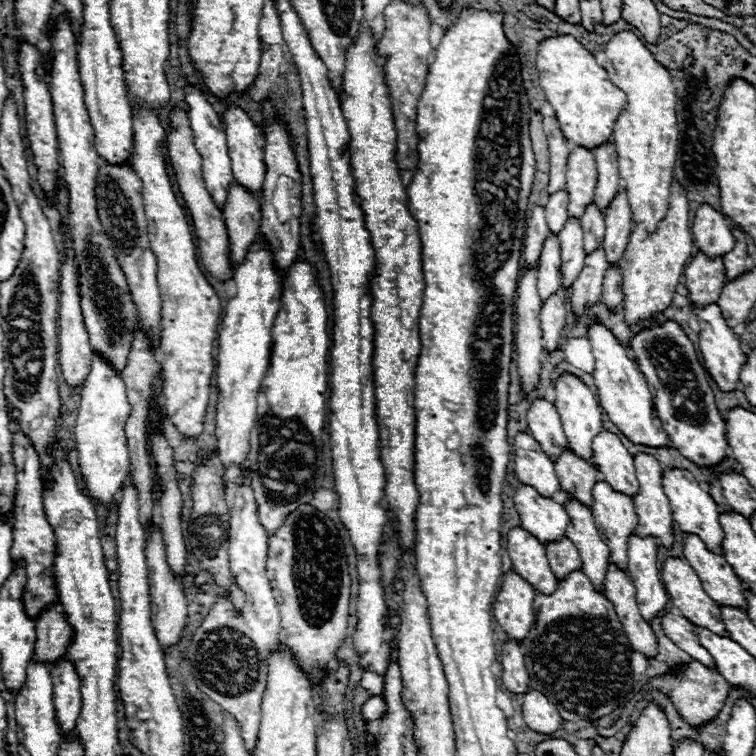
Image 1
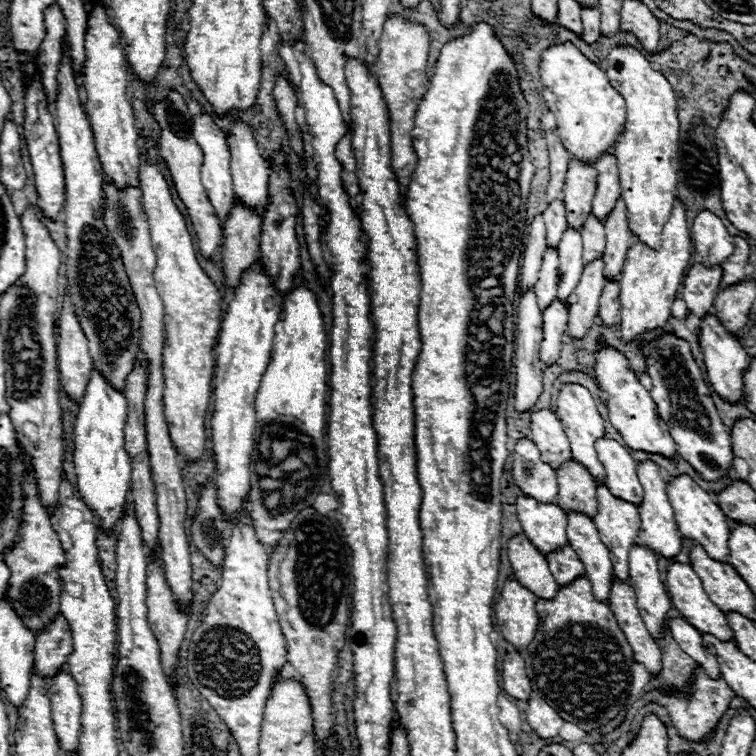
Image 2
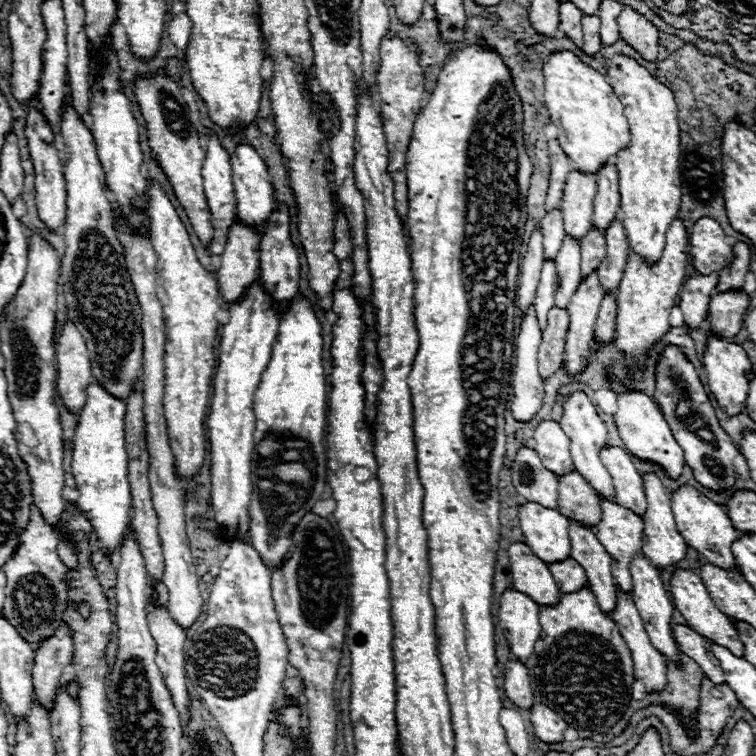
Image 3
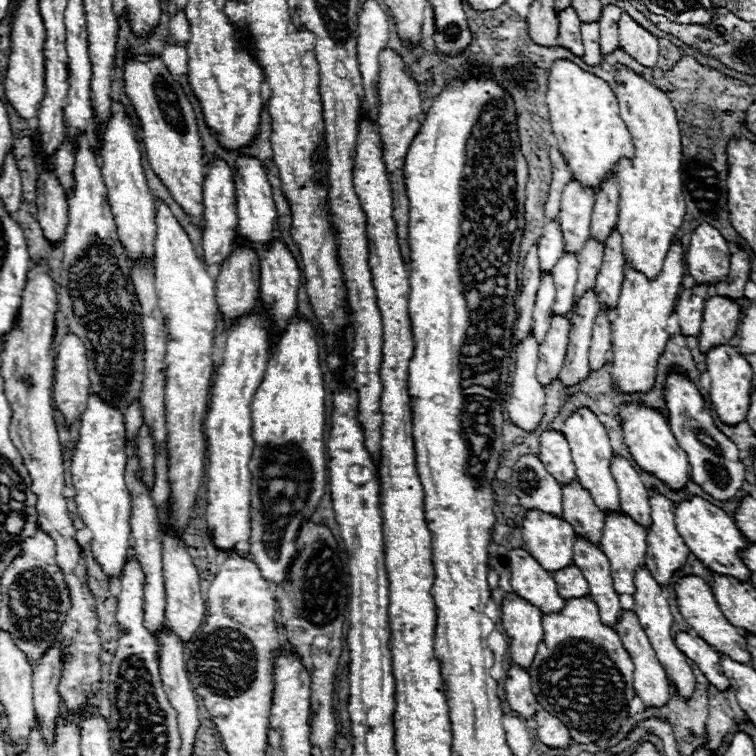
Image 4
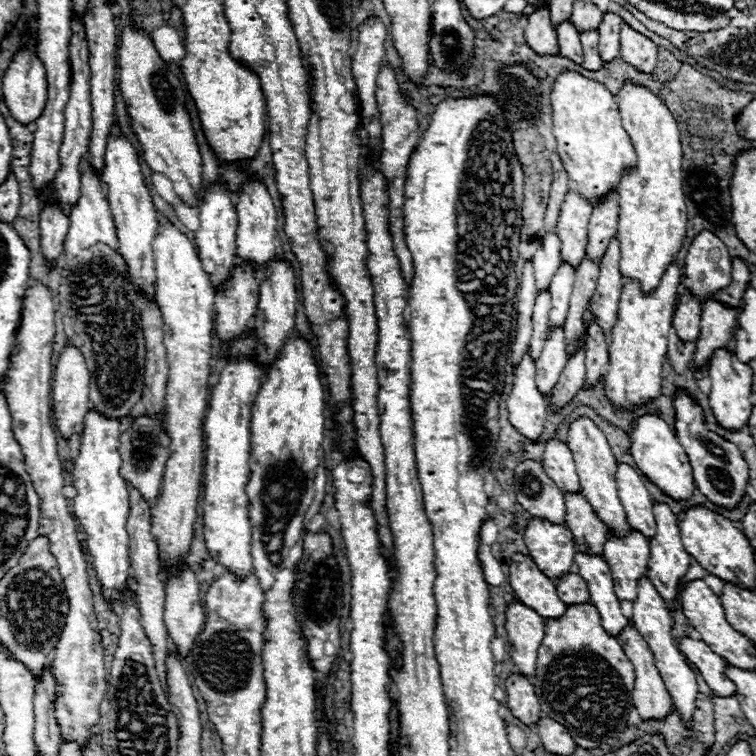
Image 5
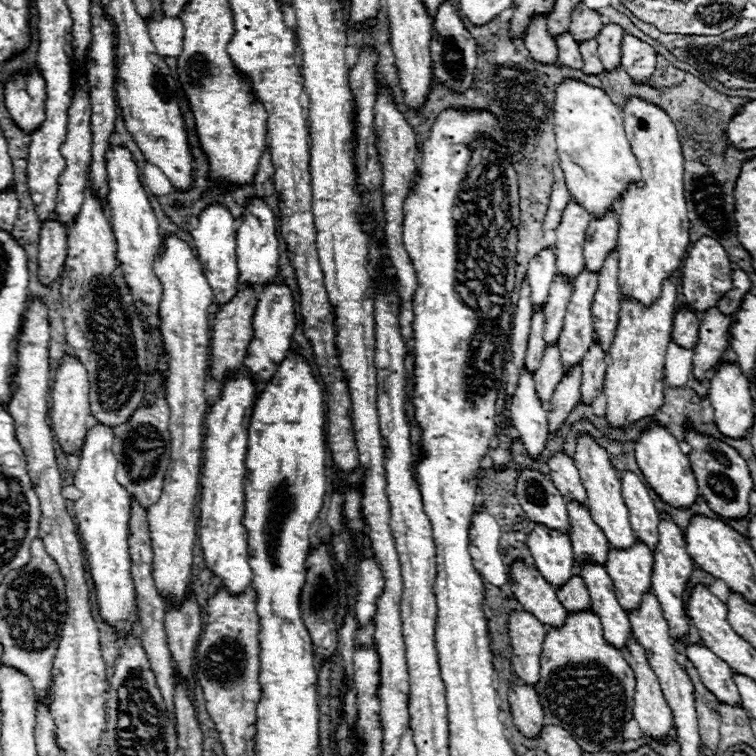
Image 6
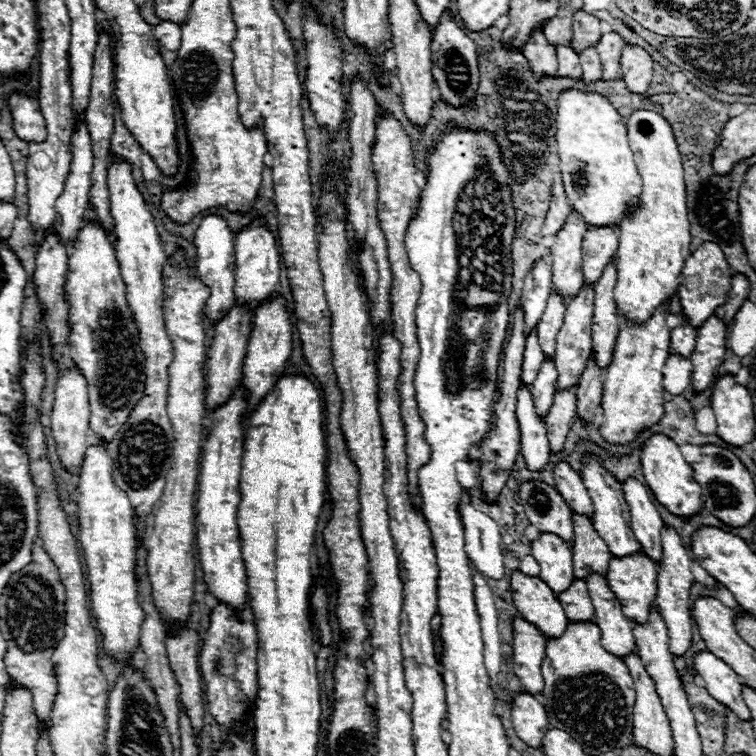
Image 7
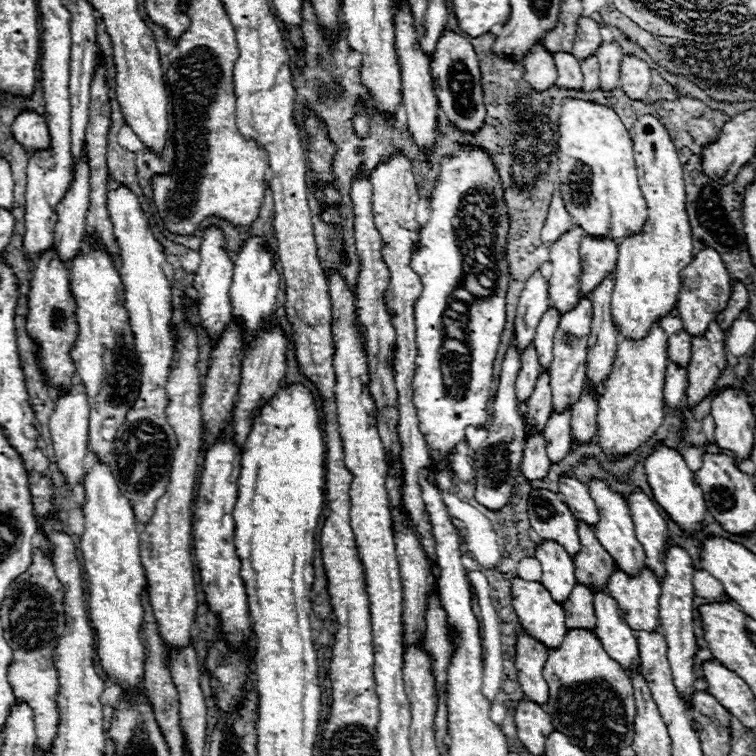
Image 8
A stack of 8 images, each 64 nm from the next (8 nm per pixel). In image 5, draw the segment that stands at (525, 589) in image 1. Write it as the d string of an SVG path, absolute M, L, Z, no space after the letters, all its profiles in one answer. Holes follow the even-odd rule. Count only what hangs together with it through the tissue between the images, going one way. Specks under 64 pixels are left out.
M512 602L506 608L506 632L510 640L510 656L518 672L532 676L538 646L544 638L544 618L522 602Z

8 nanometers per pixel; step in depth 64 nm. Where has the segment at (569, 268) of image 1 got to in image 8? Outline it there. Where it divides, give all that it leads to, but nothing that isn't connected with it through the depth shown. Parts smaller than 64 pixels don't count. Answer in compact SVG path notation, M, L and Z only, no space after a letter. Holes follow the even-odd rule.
M548 308L536 328L536 336L534 336L534 344L538 350L538 360L542 370L550 366L552 362L552 344L554 344L554 334L556 334L556 326L560 322L562 314L558 314L556 308Z

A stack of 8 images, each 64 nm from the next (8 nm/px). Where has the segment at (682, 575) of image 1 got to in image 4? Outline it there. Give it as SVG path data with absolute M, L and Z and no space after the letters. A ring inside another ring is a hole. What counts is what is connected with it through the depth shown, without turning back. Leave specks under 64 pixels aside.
M690 574L690 576L678 578L678 580L674 582L674 592L676 592L676 604L678 604L680 614L684 616L684 620L694 628L694 632L696 632L700 638L708 640L708 644L712 644L712 648L716 648L718 652L728 654L728 656L730 656L732 660L736 660L736 662L744 662L744 664L750 662L750 654L748 654L748 650L746 650L746 638L740 634L740 630L738 630L736 626L732 626L732 624L724 618L720 606L718 606L716 600L714 600L714 594L712 594L710 586L708 586L700 576Z

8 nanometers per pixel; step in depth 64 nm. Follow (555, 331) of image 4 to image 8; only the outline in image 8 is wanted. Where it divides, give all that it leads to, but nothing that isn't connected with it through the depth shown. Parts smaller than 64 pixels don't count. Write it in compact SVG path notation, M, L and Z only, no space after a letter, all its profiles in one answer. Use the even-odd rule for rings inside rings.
M540 372L534 392L528 400L528 424L532 424L536 430L542 428L542 416L548 422L548 416L552 414L552 388L550 388L550 372Z

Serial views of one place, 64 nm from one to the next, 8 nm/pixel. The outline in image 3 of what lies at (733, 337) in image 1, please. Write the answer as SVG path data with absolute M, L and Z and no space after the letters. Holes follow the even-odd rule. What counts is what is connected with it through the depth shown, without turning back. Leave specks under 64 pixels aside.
M708 334L706 340L706 350L704 350L704 368L708 372L708 388L714 394L716 402L728 412L728 414L738 414L746 402L748 396L748 378L746 374L752 372L752 362L748 360L748 354L744 352L742 346L726 342L724 338L716 334Z

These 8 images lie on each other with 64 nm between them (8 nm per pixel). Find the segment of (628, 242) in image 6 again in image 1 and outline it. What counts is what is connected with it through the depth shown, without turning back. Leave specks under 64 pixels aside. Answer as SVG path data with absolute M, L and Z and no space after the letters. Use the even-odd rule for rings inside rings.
M622 30L614 34L604 44L604 60L598 60L610 80L626 94L626 106L622 108L622 114L618 116L614 124L614 146L618 152L618 168L620 178L624 182L624 188L628 192L628 202L632 208L632 222L644 222L646 228L652 232L656 230L658 222L666 216L668 210L668 196L670 196L670 184L674 176L674 162L676 162L676 144L678 144L678 122L676 122L676 90L670 78L670 72L652 56L652 52L646 48L646 44L632 32Z

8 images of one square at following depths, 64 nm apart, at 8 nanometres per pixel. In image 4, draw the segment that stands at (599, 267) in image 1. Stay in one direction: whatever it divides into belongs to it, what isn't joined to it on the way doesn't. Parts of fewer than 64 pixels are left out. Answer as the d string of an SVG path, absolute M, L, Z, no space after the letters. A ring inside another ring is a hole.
M592 290L584 292L584 296L574 304L568 312L568 318L572 322L570 326L570 336L568 336L568 352L564 358L564 366L560 370L560 380L566 386L572 386L580 380L584 380L590 372L590 362L588 362L588 352L592 344L592 324L598 314L600 302L598 296Z

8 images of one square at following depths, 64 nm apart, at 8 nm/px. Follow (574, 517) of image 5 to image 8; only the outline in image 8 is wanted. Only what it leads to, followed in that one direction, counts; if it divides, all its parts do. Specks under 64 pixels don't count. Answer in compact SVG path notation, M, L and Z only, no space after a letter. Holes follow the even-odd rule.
M578 520L578 536L580 536L580 552L574 556L576 580L580 584L586 584L590 590L594 588L606 590L608 578L612 576L614 570L612 556L596 538L594 528L582 524L580 520Z

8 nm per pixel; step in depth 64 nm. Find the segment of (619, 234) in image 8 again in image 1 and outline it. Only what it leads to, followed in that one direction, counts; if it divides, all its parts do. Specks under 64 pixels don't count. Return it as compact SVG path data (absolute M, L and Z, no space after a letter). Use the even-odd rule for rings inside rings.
M550 36L538 44L536 70L540 74L544 96L552 104L568 140L586 148L596 148L610 140L614 122L626 104L626 96L610 82L608 72L596 62L592 52L588 52L574 36Z

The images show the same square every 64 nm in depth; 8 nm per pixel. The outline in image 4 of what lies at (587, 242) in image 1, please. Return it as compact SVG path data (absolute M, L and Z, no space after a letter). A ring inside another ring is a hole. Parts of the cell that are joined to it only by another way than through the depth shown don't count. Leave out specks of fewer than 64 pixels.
M588 238L588 244L584 244L584 248L578 254L578 280L576 280L576 288L574 288L574 302L584 294L584 290L594 288L596 284L596 274L600 270L602 264L602 256L604 256L604 244L600 244L596 238Z

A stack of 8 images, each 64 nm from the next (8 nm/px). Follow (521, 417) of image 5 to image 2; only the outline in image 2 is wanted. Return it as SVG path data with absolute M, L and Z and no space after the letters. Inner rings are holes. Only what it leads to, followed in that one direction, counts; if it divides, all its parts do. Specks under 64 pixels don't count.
M534 288L526 290L518 302L518 336L516 336L516 354L514 354L514 368L516 368L516 410L524 412L530 410L538 396L542 394L542 362L540 362L540 344L542 344L542 310L536 300Z

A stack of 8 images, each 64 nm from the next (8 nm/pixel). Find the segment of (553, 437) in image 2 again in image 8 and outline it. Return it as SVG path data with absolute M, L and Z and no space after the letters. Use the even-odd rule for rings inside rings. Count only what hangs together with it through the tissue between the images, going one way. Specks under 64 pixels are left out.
M560 476L558 492L562 494L562 500L568 504L568 508L572 508L572 514L576 518L580 518L582 522L586 522L590 526L596 526L598 510L596 510L594 500L590 498L586 484L582 484L580 480L576 480L572 476Z

